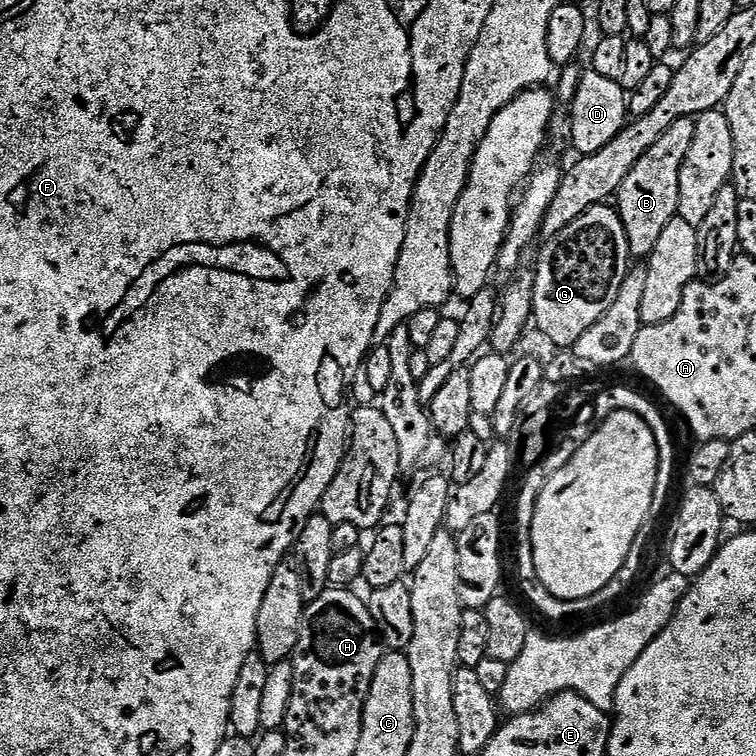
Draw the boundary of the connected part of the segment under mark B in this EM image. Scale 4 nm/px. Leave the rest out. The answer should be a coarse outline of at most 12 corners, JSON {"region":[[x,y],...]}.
{"region":[[678,118],[614,197],[629,257],[647,261],[678,214],[695,119]]}

